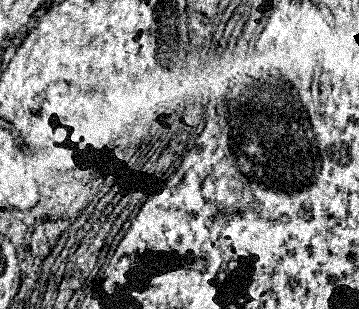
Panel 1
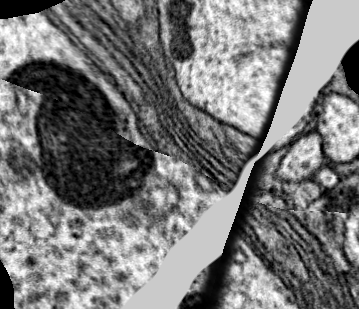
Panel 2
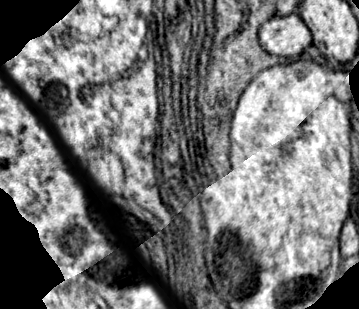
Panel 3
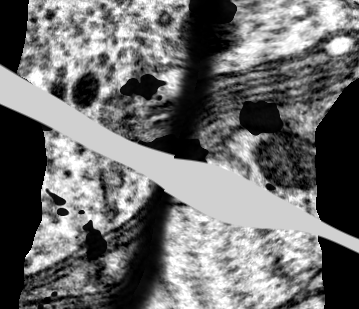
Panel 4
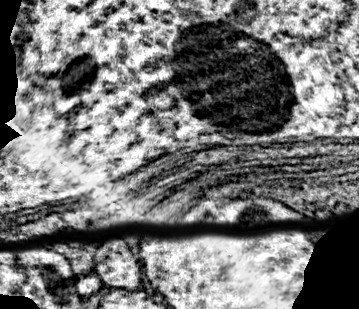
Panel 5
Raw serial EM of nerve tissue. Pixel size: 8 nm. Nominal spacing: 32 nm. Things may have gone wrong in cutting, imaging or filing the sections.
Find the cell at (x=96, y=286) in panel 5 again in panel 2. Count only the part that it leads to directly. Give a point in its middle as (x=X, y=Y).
(x=325, y=177)

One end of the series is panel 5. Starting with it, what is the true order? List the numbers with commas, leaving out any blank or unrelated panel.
5, 2, 1, 3, 4

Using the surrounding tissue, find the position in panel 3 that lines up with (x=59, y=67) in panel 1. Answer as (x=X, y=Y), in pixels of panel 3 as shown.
(x=310, y=167)

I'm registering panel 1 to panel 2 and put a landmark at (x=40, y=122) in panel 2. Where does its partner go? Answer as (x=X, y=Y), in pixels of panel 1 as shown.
(x=306, y=113)

